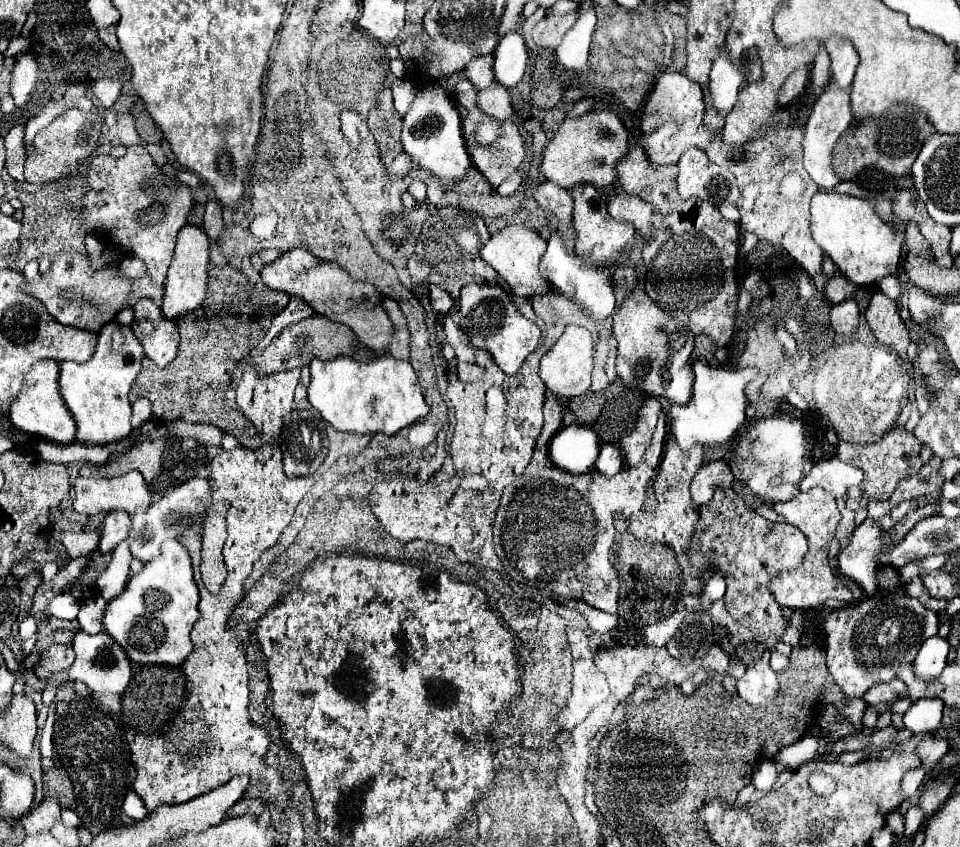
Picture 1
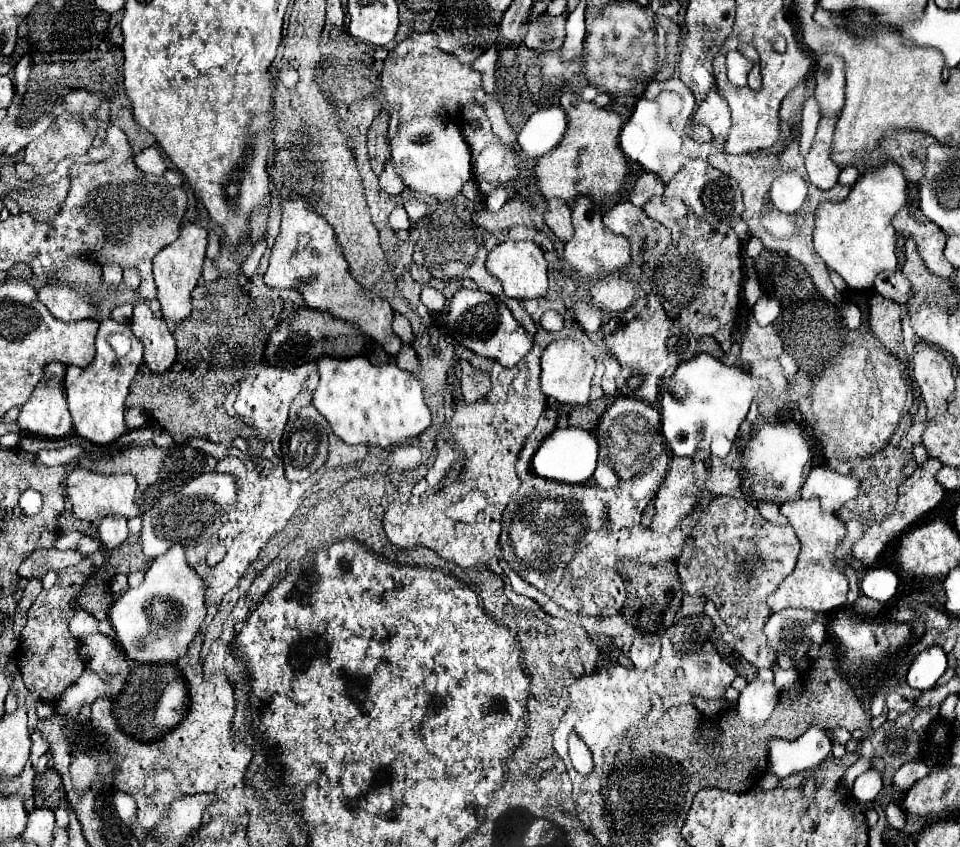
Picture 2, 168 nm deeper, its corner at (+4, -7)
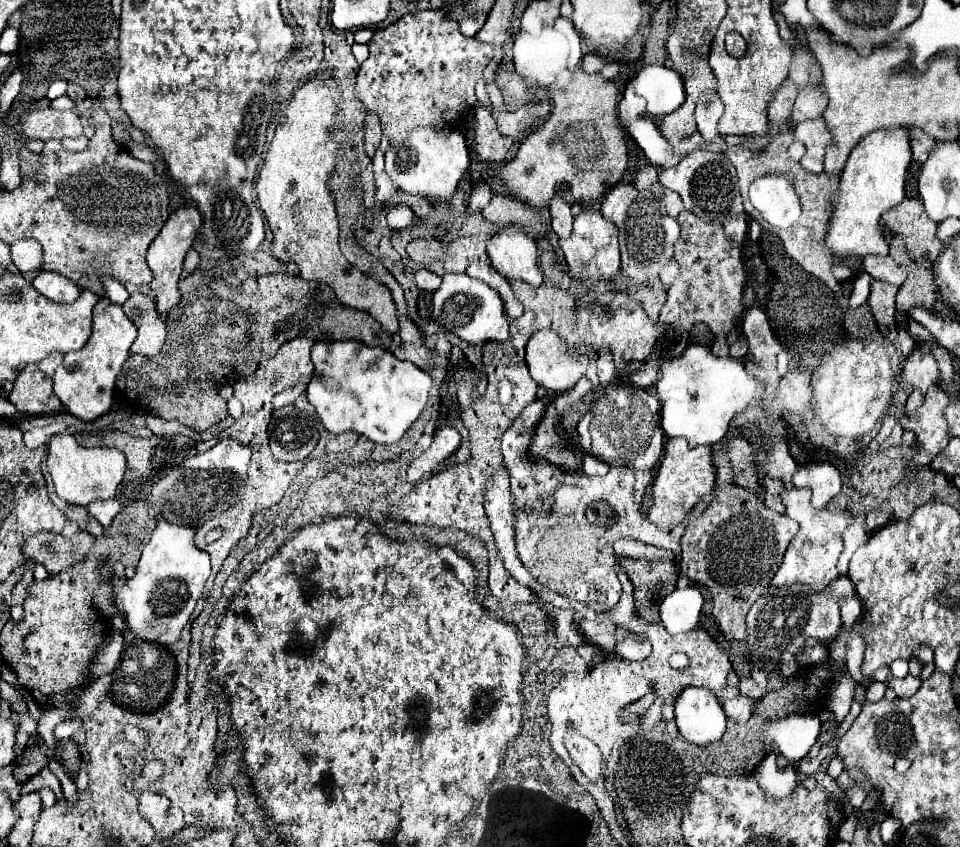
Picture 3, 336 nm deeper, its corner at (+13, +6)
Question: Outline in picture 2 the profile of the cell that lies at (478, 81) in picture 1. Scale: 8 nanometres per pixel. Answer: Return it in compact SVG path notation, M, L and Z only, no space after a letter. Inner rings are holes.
M494 42L482 56L472 62L472 68L482 72L482 84L494 84L498 68L498 42Z

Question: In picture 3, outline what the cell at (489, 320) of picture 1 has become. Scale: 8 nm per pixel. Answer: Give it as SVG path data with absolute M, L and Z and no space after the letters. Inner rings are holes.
M445 273L441 287L433 295L433 319L459 339L477 345L487 341L509 339L509 317L503 309L503 301L495 289L481 279L473 279L465 273Z

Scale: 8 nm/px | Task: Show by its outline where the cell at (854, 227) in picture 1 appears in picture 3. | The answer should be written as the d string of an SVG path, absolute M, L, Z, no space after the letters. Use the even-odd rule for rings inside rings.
M879 129L857 143L845 163L845 173L841 173L839 189L833 195L833 209L825 235L825 247L835 257L863 259L865 255L889 255L879 219L885 209L891 209L905 199L905 175L909 163L911 149L907 133L887 133L885 129Z

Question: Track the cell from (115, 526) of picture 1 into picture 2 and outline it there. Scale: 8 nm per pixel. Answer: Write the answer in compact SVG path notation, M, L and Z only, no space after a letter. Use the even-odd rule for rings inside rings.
M106 516L100 526L98 526L98 534L102 540L102 546L106 552L118 548L126 538L128 538L128 526L126 526L126 518L118 518L118 516Z

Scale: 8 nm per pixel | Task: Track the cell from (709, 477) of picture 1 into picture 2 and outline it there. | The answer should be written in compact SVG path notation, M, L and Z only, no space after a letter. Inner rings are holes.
M732 448L732 452L726 458L716 458L716 456L710 458L710 478L704 486L712 494L728 494L734 498L744 498L740 474L732 468L736 456L738 456L738 450Z

